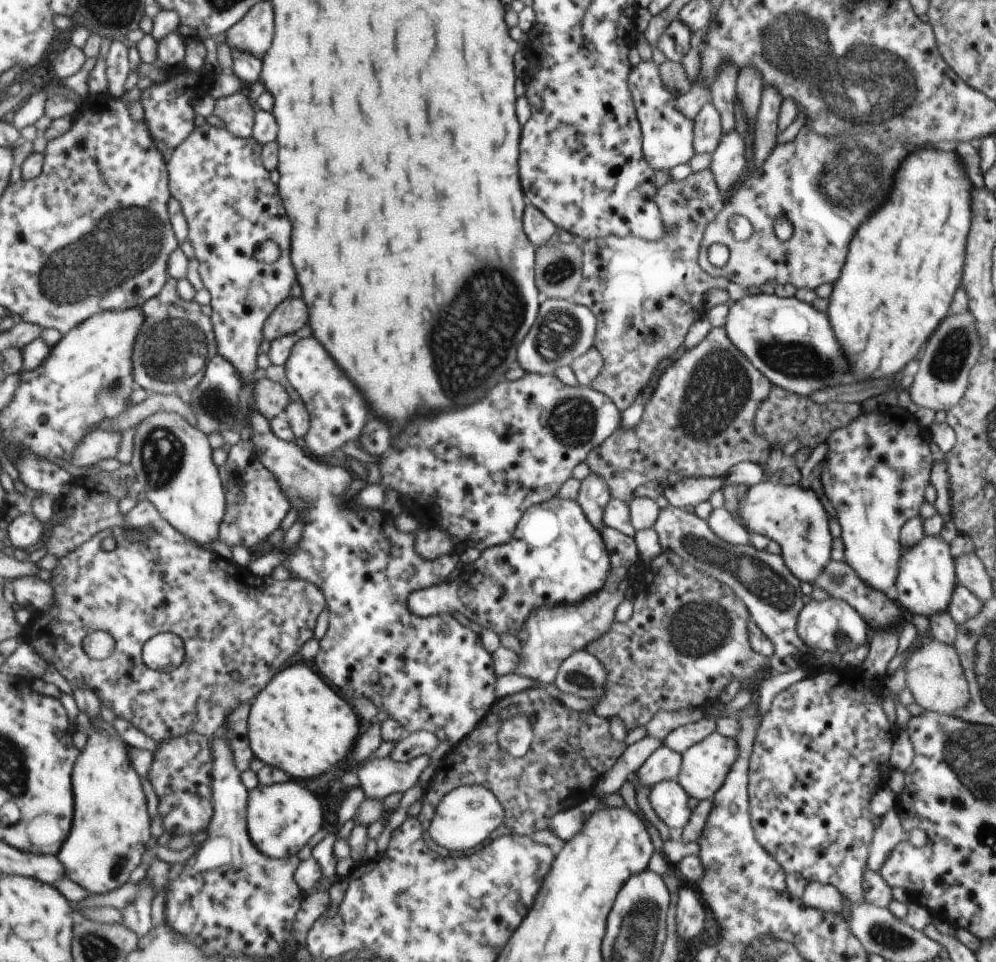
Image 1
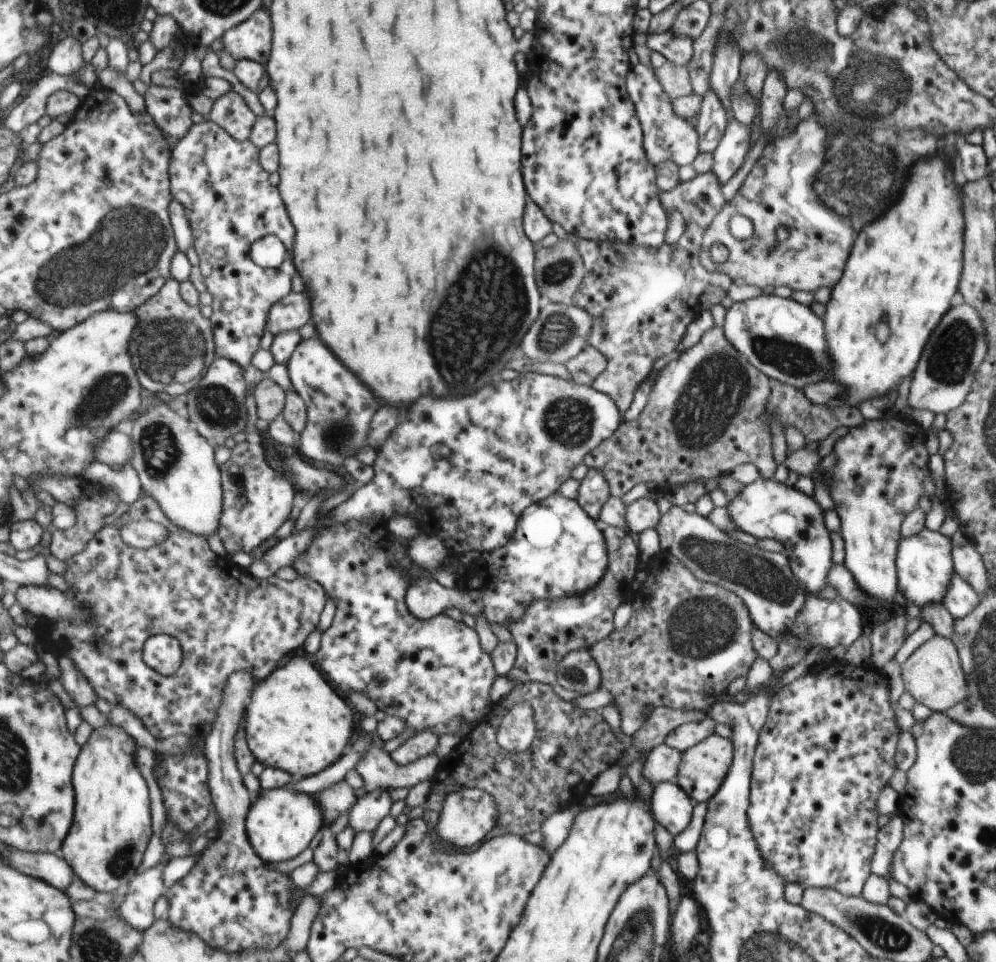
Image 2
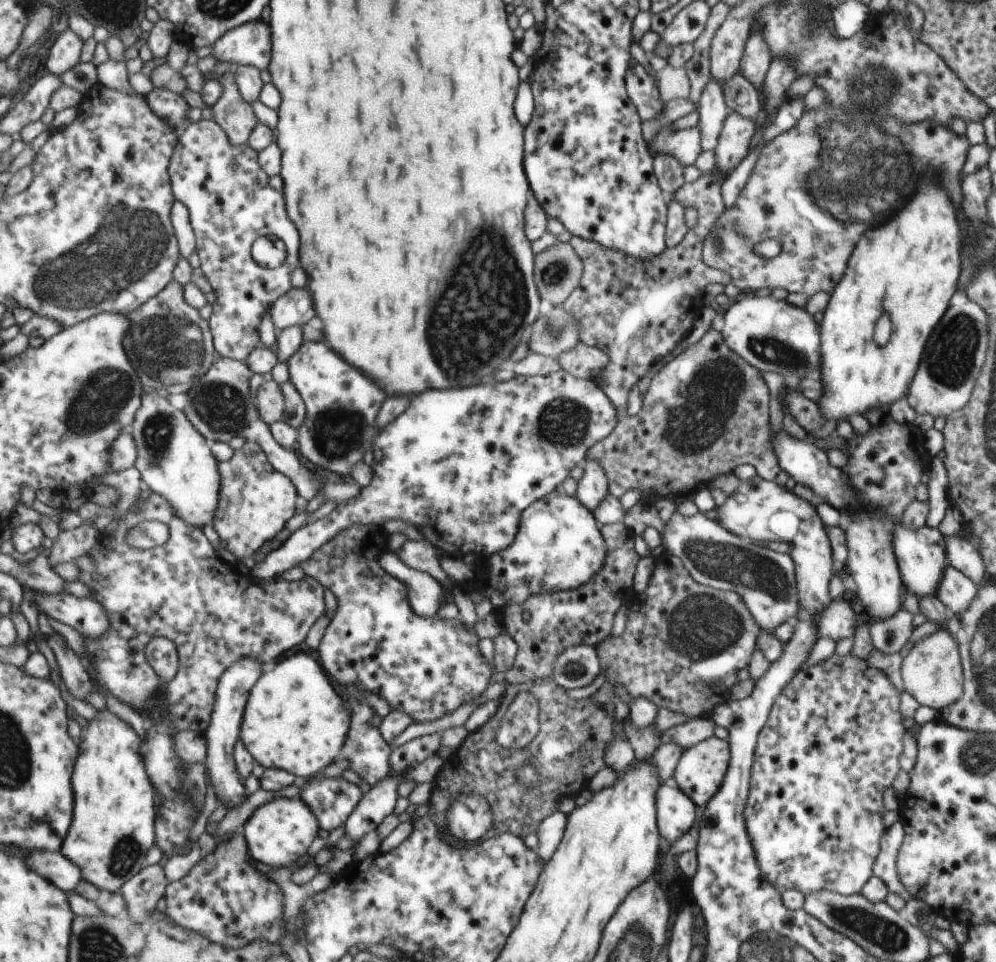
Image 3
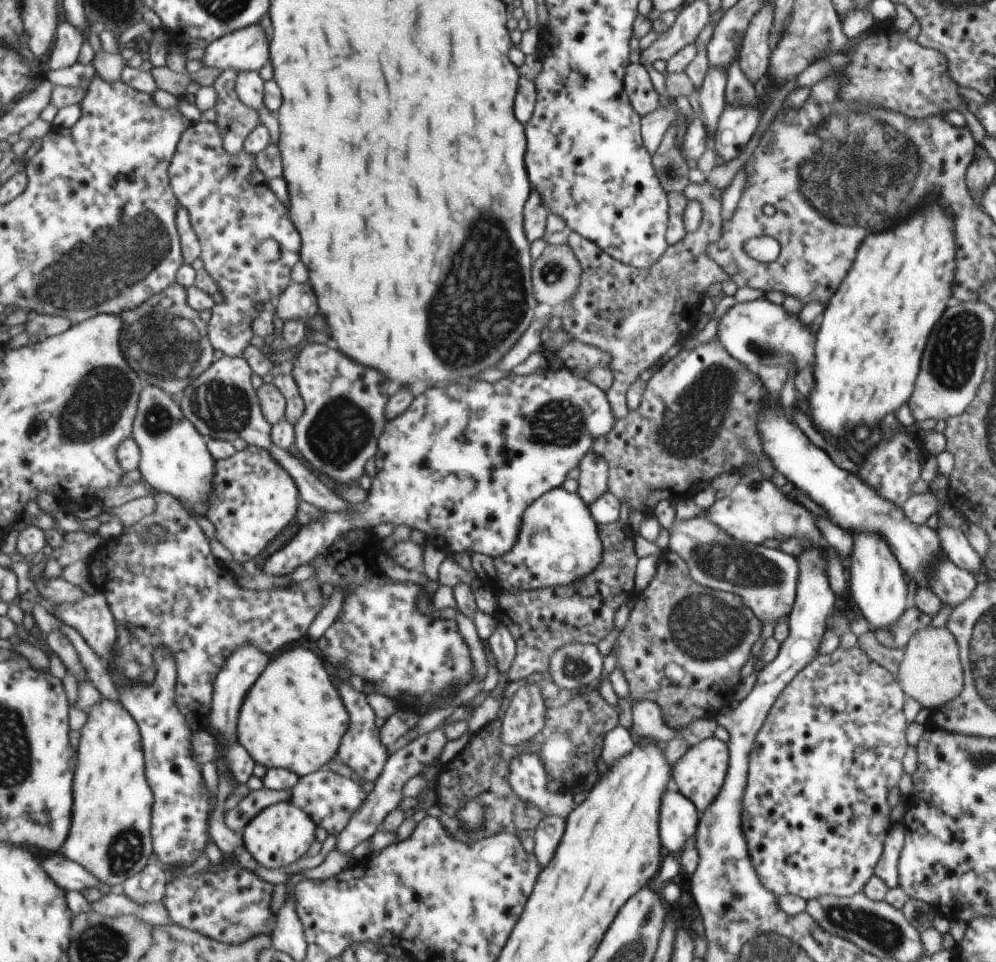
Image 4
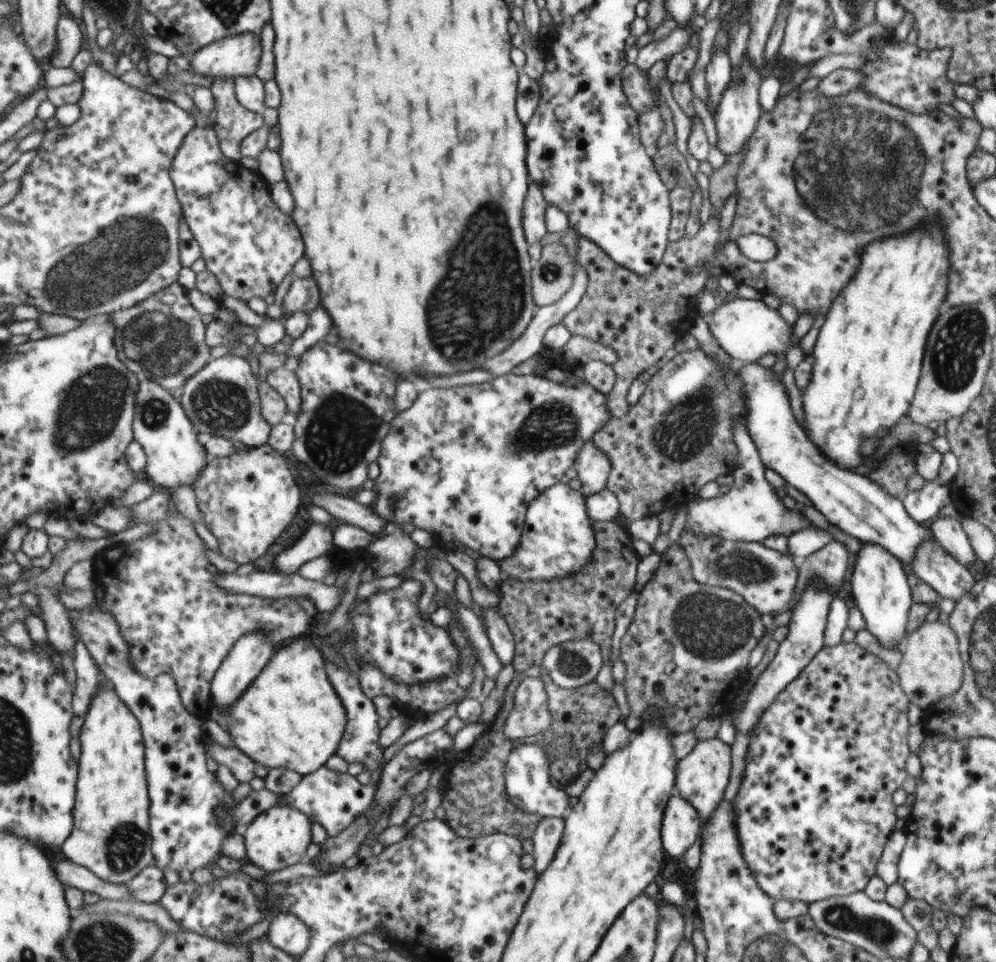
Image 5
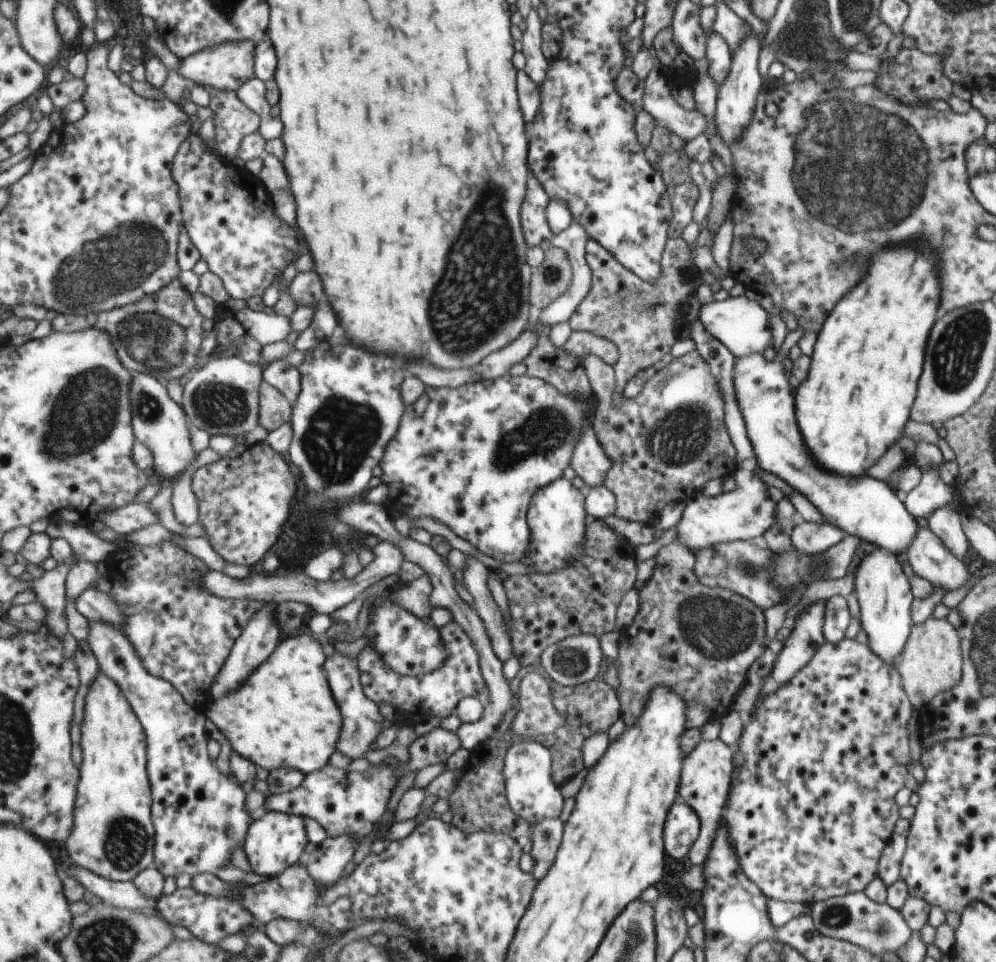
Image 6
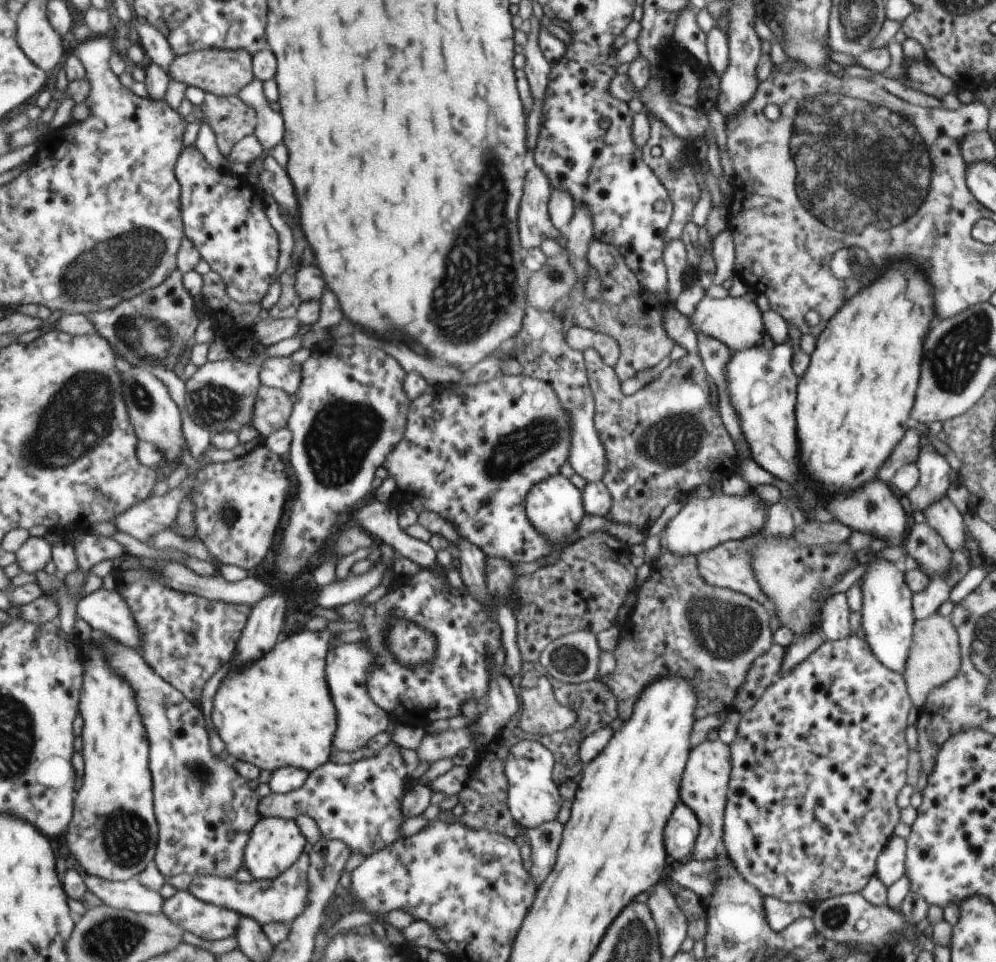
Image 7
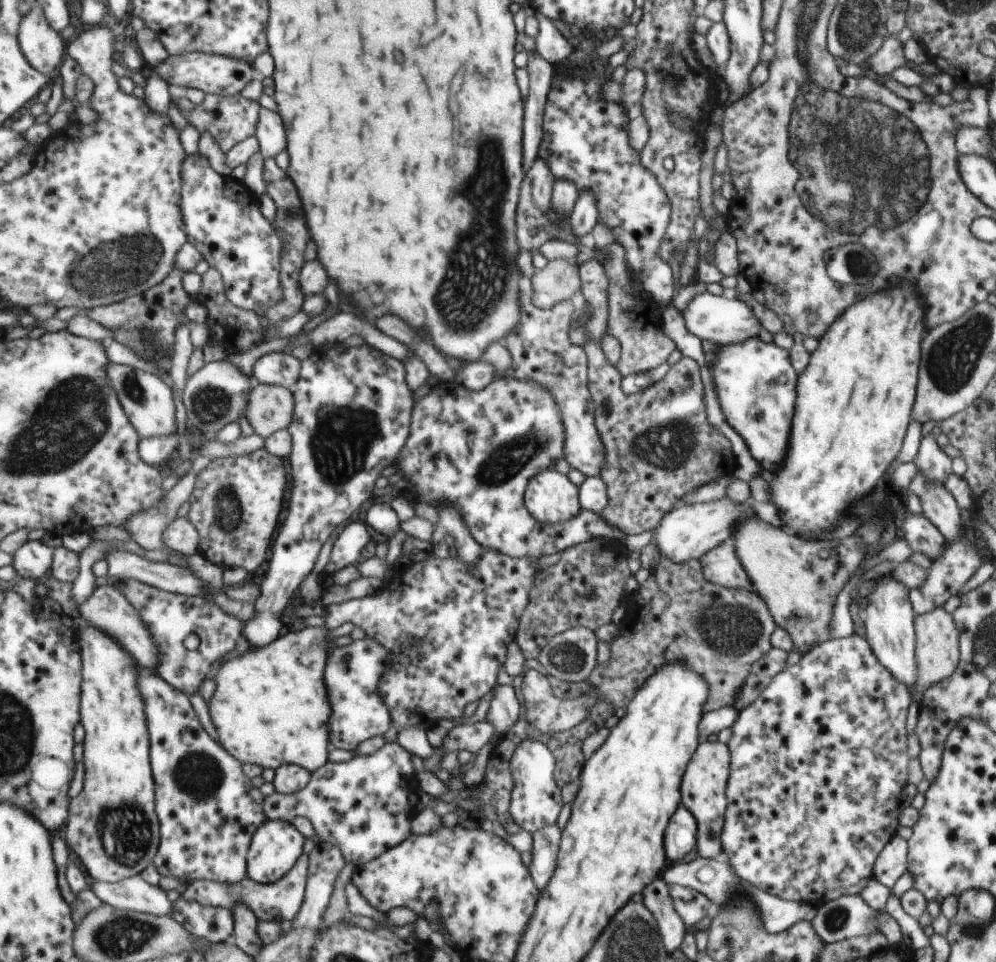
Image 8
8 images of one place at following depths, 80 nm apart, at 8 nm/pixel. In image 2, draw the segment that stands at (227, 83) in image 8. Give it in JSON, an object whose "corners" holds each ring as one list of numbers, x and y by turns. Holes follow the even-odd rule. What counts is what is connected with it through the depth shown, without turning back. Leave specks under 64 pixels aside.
{"corners":[[259,9,250,19,228,30,222,40,223,50,230,52,237,60,249,59,267,64,274,42,270,9]]}

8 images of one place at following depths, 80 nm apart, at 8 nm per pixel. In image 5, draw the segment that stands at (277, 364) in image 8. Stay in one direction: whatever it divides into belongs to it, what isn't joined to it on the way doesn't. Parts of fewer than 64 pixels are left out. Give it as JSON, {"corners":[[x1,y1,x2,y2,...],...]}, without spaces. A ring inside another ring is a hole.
{"corners":[[282,366,269,372,267,380,286,398,290,412,298,417,303,412,302,384,298,373]]}

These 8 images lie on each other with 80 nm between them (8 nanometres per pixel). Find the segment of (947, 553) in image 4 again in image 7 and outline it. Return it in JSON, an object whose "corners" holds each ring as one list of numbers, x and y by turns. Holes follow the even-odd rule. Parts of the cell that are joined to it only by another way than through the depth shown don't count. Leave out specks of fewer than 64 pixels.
{"corners":[[947,496,929,505,923,512,926,524,929,525,943,539,947,548,954,553,963,549,962,514,951,504]]}

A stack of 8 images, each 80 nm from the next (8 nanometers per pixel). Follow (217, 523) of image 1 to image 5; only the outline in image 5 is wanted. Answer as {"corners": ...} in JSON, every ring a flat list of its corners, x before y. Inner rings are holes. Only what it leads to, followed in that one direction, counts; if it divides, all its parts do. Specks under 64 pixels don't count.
{"corners":[[144,375,141,378,136,410,134,440,143,445,148,458,144,476,152,480,155,488,167,490,171,494,184,486,194,488,210,464,211,457,202,441,202,434,194,427,194,422,182,403,173,398,172,393,157,380]]}

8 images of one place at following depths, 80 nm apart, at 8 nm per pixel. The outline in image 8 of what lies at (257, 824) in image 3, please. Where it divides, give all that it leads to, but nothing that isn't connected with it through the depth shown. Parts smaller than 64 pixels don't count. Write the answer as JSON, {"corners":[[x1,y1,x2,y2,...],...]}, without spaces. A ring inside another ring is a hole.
{"corners":[[267,819,252,838,247,855,248,876,262,885,281,881,302,857,305,838,292,822]]}

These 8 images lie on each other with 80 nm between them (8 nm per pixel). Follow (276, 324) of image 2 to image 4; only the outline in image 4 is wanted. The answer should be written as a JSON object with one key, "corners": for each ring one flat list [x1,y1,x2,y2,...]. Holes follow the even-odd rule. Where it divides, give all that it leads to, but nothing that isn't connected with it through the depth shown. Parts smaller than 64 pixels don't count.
{"corners":[[309,280,291,284,277,301,275,311,284,323,292,320,305,322,320,313,315,289]]}

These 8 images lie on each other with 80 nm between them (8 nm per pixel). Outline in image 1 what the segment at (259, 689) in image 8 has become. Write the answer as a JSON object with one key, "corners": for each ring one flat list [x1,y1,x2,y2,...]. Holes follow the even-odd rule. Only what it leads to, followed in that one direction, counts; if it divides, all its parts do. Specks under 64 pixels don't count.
{"corners":[[291,664,277,673,253,700,248,735,254,756,265,765,284,770,291,779,308,782,328,774,355,746,359,718,325,680,307,664]]}

